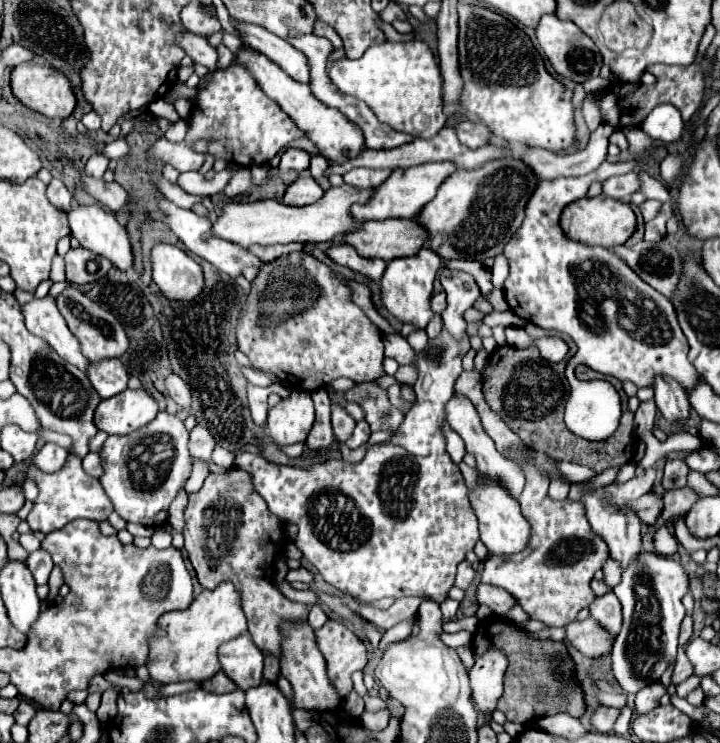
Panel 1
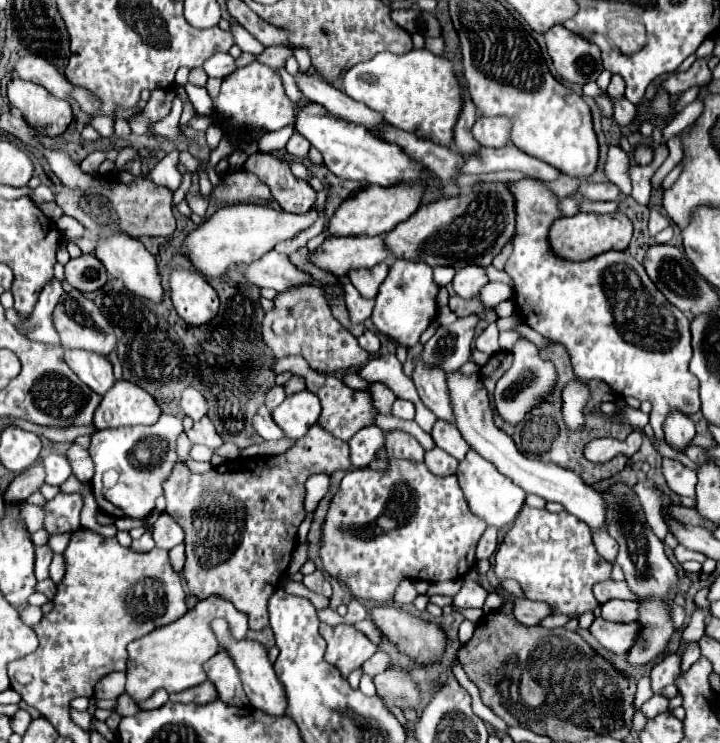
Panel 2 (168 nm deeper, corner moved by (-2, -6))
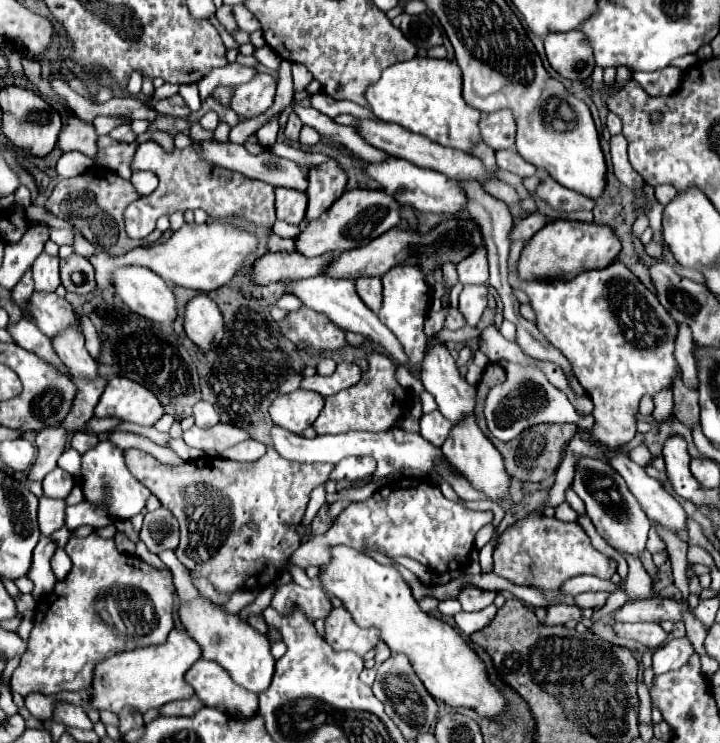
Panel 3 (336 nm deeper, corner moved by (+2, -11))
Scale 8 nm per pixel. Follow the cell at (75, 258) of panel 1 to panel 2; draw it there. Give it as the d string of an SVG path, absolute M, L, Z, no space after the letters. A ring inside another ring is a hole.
M81 254L65 264L65 280L81 292L93 292L107 282L107 272L93 254Z

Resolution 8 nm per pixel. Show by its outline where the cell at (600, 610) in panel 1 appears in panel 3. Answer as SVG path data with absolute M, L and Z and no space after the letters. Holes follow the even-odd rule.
M649 599L649 601L627 601L615 611L615 621L653 621L661 623L665 619L679 621L681 611L689 611L687 605L677 599Z

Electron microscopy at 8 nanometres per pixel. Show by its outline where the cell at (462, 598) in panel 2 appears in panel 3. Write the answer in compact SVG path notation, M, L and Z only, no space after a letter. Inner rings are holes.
M473 587L473 591L463 591L459 595L459 601L463 605L463 611L481 611L485 607L489 607L493 603L493 599L497 596L497 592L483 591L483 589L477 589Z

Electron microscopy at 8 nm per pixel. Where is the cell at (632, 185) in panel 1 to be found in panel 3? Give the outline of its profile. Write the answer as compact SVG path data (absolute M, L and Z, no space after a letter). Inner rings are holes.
M545 177L543 183L537 187L537 195L545 199L555 211L591 211L595 207L595 199L589 199L577 191L561 187L555 179Z

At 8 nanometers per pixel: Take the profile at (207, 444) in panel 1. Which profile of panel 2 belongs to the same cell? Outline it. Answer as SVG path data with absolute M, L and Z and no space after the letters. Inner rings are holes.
M209 418L195 422L193 428L187 432L187 436L193 444L205 444L205 446L221 446L223 444L221 436L217 434L217 430Z

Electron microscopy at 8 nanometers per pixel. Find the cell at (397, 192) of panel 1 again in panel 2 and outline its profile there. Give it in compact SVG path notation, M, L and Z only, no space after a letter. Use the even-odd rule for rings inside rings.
M369 184L341 202L341 206L331 216L327 230L331 236L383 236L389 230L393 230L399 222L407 220L419 208L423 192L425 192L423 184L413 186L397 184L391 188Z

